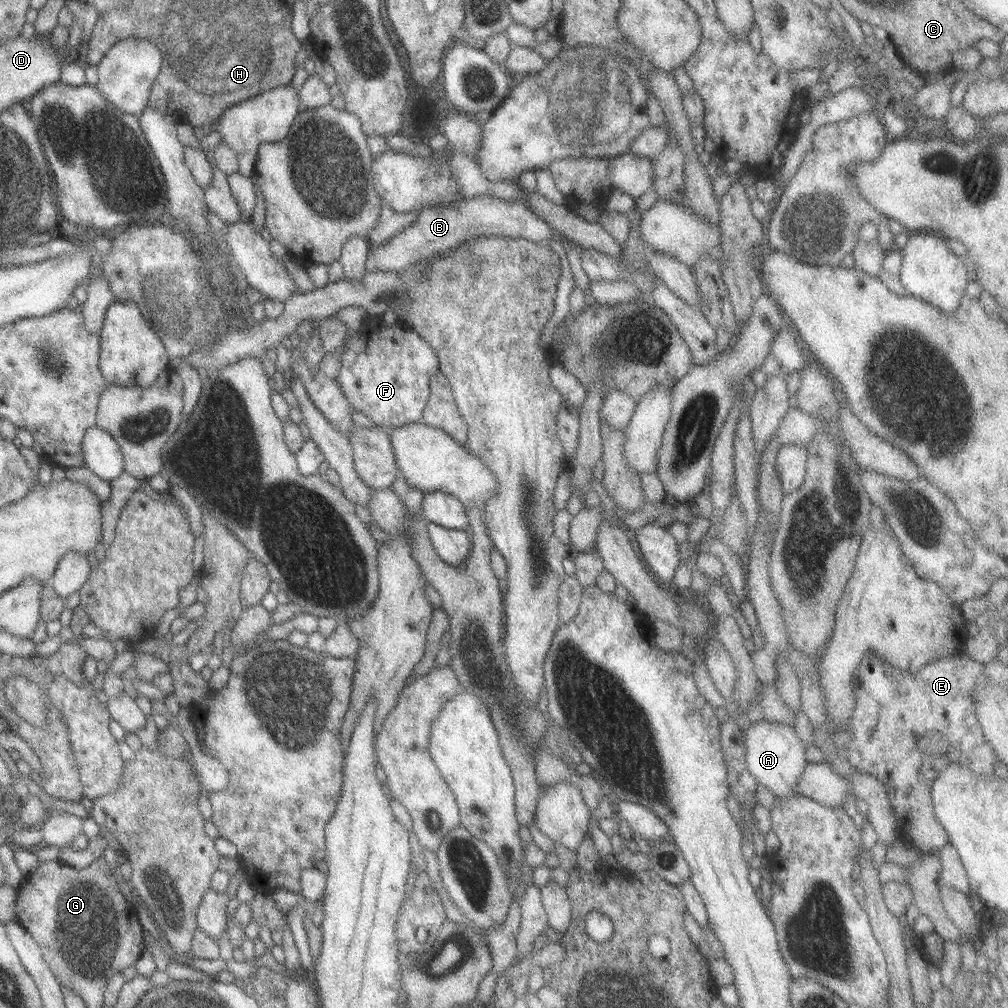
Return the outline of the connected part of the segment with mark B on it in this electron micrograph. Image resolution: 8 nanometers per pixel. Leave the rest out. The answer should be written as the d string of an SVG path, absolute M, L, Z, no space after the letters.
M489 195L462 199L443 207L429 206L417 212L416 219L407 227L394 234L384 244L368 250L364 269L368 272L382 271L386 273L401 273L419 262L432 259L433 256L453 250L462 241L479 235L499 235L507 239L525 239L535 244L546 244L555 240L563 246L568 238L547 224L533 209L521 201L507 201L493 198Z

